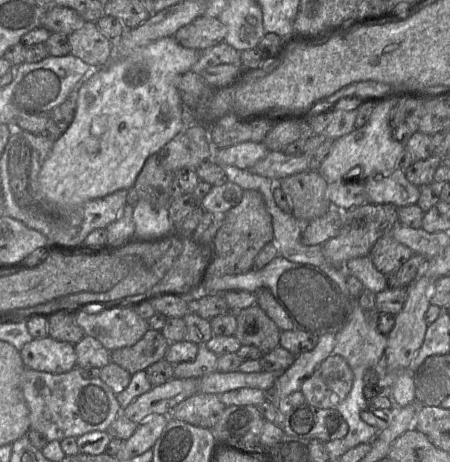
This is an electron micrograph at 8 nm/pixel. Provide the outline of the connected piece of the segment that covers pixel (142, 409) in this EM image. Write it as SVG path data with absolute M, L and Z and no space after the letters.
M173 378L140 395L126 408L122 409L121 414L136 424L154 414L169 416L170 411L176 405L197 393L199 393L199 379Z

